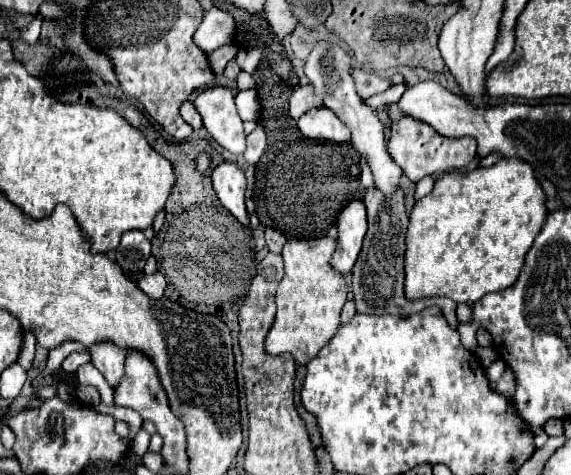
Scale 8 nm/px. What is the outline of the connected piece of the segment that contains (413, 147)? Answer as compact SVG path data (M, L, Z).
M404 116L398 122L392 122L388 136L388 152L394 162L404 170L404 174L418 182L428 174L444 174L452 170L466 168L476 158L476 140L474 138L440 138L432 126L420 122L418 118Z

